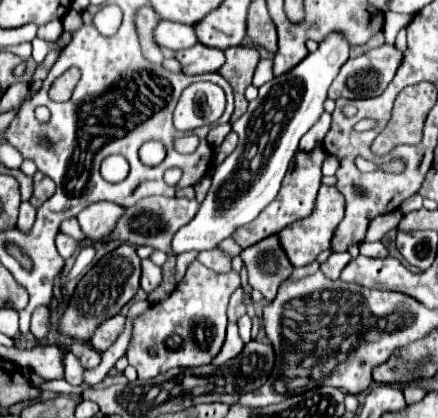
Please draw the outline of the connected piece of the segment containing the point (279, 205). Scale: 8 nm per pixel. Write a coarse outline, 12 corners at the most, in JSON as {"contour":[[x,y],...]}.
{"contour":[[321,146],[297,152],[277,198],[235,230],[241,248],[309,216],[321,186]]}

